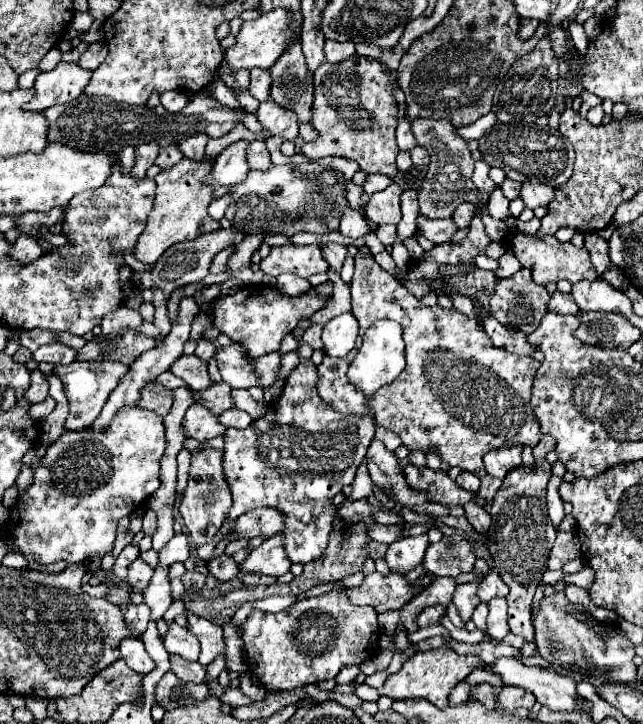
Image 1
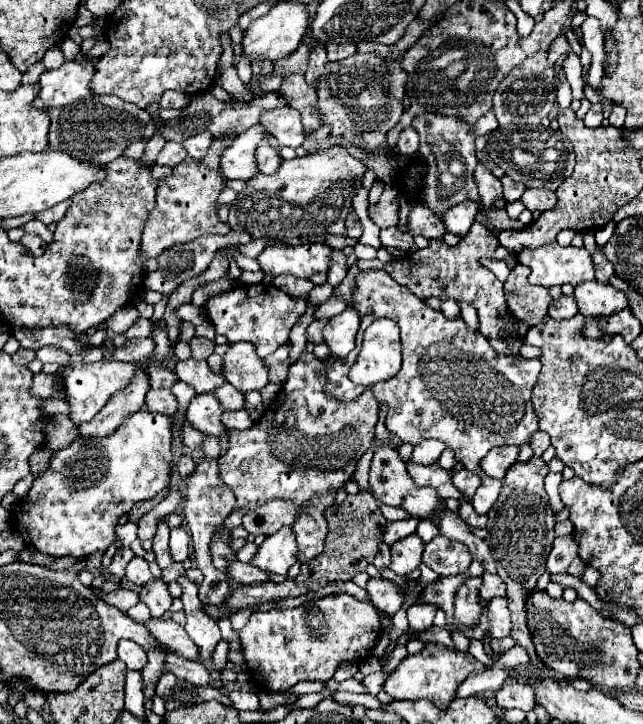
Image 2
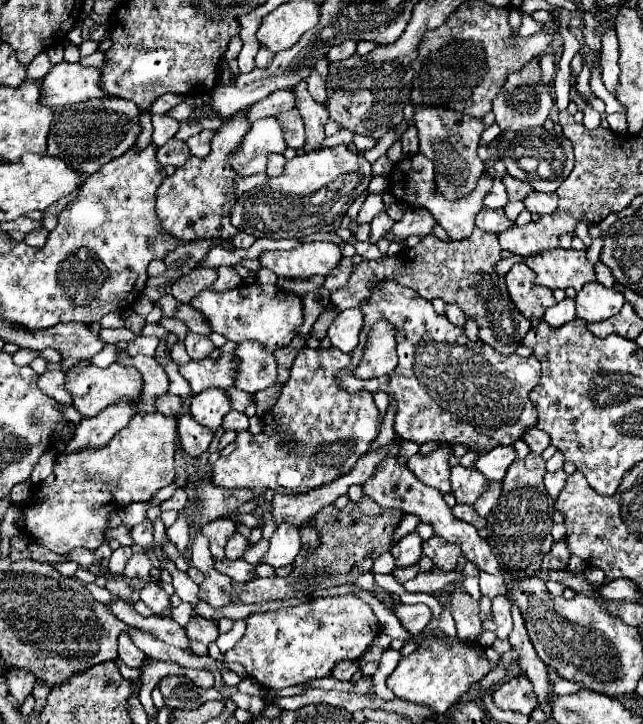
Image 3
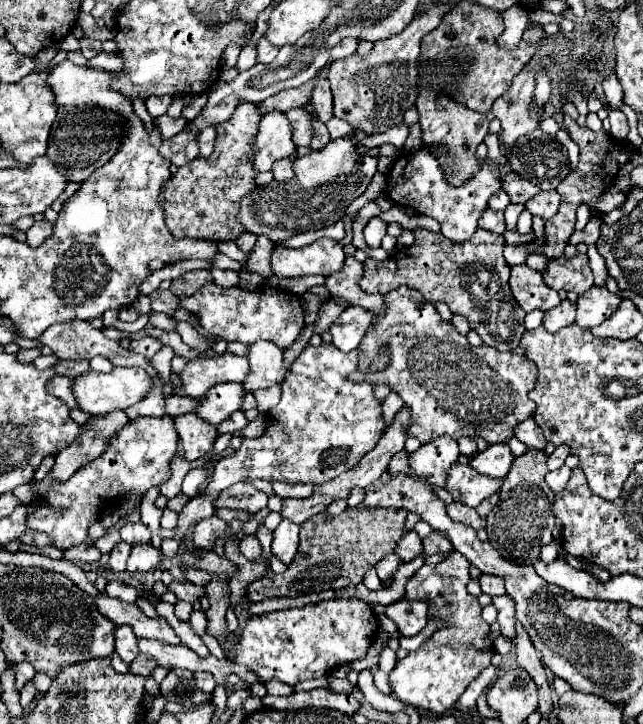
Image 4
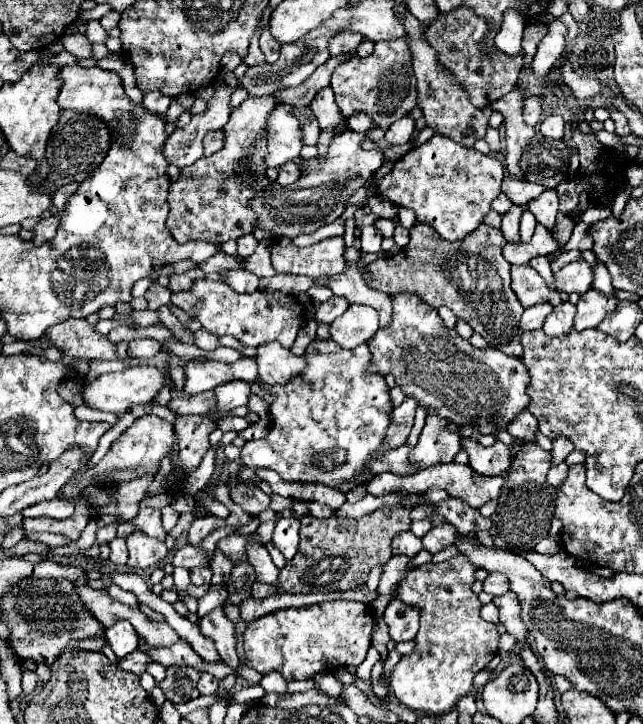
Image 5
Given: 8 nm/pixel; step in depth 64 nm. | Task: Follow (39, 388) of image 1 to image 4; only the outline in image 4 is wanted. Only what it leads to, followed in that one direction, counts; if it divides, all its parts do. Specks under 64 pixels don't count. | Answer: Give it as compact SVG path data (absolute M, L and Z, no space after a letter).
M56 374L56 376L48 382L48 392L50 392L52 396L60 398L64 404L68 404L68 408L74 408L74 406L78 406L78 404L76 404L76 398L74 398L72 390L70 390L70 384L72 384L70 378Z

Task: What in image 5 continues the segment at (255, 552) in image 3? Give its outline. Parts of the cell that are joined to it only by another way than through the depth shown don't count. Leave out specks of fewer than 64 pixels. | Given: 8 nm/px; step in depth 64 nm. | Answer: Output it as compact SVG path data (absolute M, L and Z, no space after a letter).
M270 520L270 522L264 522L264 524L258 526L256 536L258 536L258 540L260 540L262 544L268 544L270 538L272 538L272 532L274 532L274 522Z

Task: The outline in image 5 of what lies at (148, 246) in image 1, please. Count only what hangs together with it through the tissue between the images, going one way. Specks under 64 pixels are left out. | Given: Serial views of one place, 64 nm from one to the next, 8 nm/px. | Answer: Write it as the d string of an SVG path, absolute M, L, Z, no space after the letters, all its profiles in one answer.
M274 96L266 98L246 98L230 116L228 124L222 128L224 132L224 146L210 158L202 156L192 166L186 166L180 170L180 178L170 184L168 188L168 224L172 224L172 236L176 242L188 242L188 240L206 240L212 244L222 244L226 240L238 240L240 236L254 232L254 218L256 214L246 208L246 202L252 200L260 188L270 186L270 180L266 178L264 168L264 152L266 152L266 140L264 140L264 124L268 118L268 112L276 106Z

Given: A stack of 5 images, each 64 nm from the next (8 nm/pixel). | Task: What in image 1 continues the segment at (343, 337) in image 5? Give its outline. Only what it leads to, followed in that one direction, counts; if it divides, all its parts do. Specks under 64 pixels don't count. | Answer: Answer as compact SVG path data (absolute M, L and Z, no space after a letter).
M340 314L334 320L330 320L324 330L322 330L322 342L324 342L324 352L334 358L346 356L356 342L358 336L358 324L356 318L348 314Z

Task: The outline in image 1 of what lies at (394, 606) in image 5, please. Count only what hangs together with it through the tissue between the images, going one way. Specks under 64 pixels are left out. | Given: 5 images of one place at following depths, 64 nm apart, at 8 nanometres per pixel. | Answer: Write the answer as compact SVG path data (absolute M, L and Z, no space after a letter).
M436 604L436 606L424 608L424 610L418 614L416 622L418 622L420 628L424 628L424 626L432 626L432 624L440 624L440 620L442 620L444 614L446 614L446 606Z

